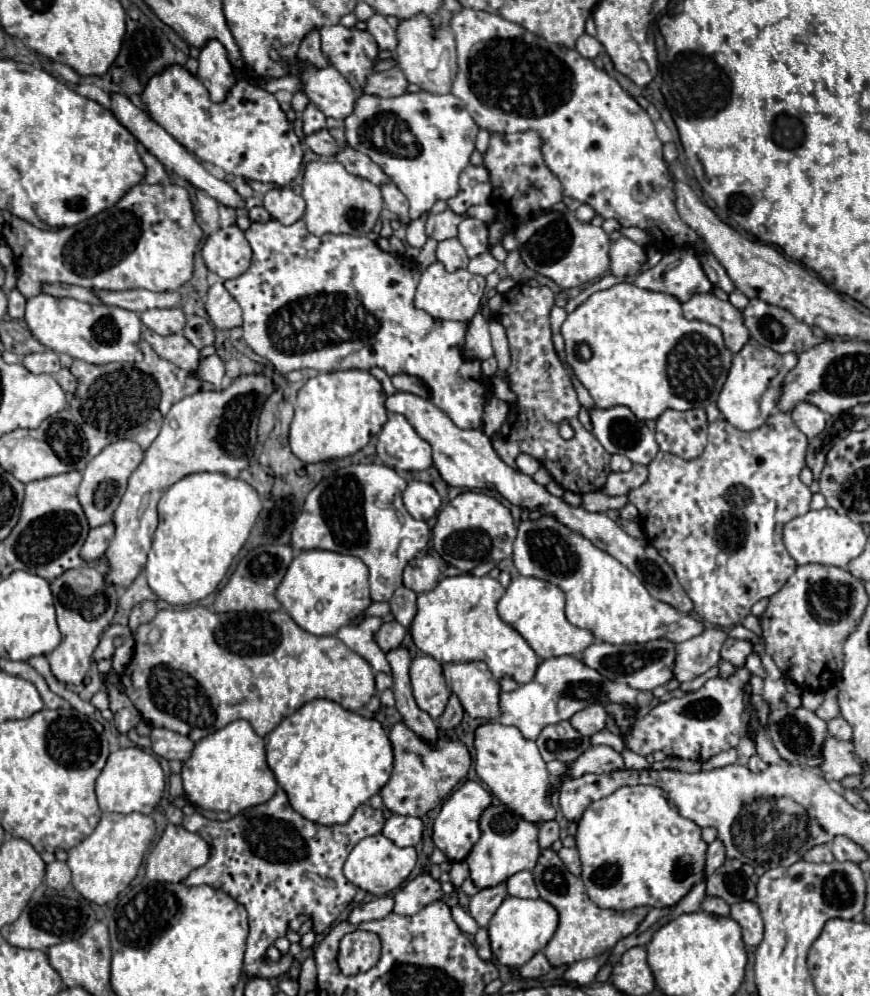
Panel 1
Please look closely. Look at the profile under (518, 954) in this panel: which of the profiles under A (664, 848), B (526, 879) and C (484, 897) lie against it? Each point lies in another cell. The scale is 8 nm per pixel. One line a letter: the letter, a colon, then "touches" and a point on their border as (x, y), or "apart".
A: apart
B: touches (523, 897)
C: touches (495, 911)

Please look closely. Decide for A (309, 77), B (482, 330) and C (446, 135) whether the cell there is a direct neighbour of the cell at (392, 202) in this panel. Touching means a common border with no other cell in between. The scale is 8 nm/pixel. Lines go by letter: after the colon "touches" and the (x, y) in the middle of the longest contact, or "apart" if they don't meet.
A: apart
B: apart
C: touches (405, 196)

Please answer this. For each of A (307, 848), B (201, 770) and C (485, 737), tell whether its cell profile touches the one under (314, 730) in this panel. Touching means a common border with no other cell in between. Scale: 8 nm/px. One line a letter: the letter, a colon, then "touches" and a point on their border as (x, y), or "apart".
A: touches (310, 819)
B: touches (268, 764)
C: apart

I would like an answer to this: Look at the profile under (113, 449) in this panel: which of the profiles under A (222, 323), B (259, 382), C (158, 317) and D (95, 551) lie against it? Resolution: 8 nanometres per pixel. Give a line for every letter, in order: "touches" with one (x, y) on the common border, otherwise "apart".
A: apart
B: touches (127, 485)
C: apart
D: touches (101, 525)

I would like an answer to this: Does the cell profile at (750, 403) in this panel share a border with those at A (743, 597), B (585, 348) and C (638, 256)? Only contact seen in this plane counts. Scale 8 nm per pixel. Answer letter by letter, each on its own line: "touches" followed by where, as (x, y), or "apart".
A: touches (747, 430)
B: touches (725, 379)
C: apart

